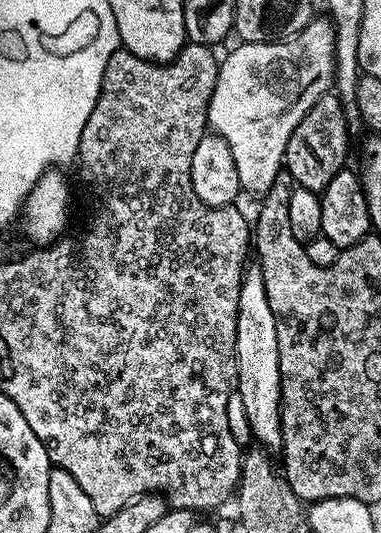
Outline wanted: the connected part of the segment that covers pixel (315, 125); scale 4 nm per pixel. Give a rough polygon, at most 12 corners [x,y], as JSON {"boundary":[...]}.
{"boundary":[[334,94],[294,126],[283,167],[319,194],[346,166],[348,119]]}

